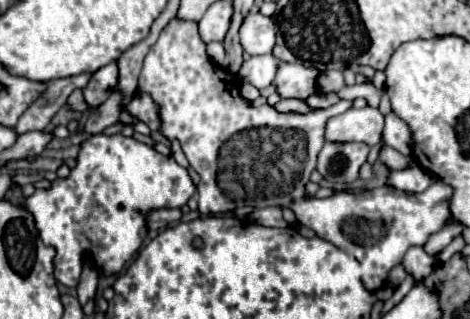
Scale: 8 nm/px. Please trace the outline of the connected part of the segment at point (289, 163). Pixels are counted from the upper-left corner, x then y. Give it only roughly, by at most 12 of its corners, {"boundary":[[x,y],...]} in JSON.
{"boundary":[[172,18],[138,92],[200,174],[200,214],[290,208],[386,286],[452,188],[306,194],[326,122],[254,106]]}

